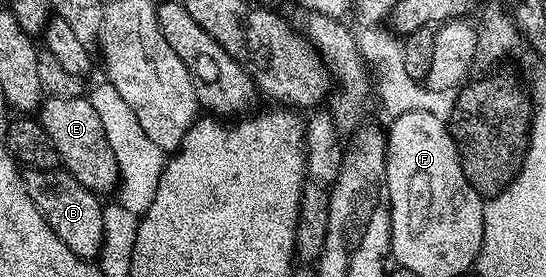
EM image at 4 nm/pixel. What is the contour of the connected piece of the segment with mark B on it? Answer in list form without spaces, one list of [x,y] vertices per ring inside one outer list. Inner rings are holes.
[[[27,169],[22,174],[23,186],[33,199],[37,211],[47,220],[49,227],[73,251],[84,259],[95,259],[103,246],[103,205],[96,194],[91,193],[66,171],[53,169]]]

